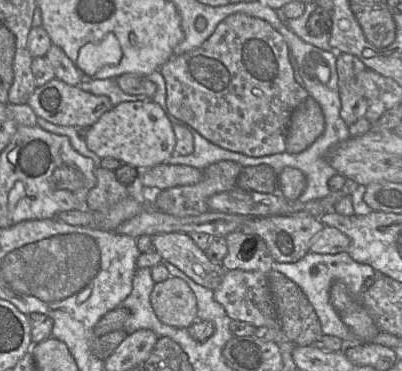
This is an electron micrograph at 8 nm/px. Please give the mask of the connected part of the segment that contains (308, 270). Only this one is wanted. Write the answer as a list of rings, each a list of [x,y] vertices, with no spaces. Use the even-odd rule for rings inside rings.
[[[308,252],[304,257],[294,263],[274,262],[272,270],[283,274],[300,287],[314,308],[320,321],[322,334],[336,336],[342,339],[345,343],[345,349],[365,342],[356,337],[352,330],[340,319],[330,303],[330,287],[333,281],[341,280],[347,285],[351,295],[360,301],[364,281],[376,275],[376,271],[370,265],[356,262],[347,252],[337,254]]]

